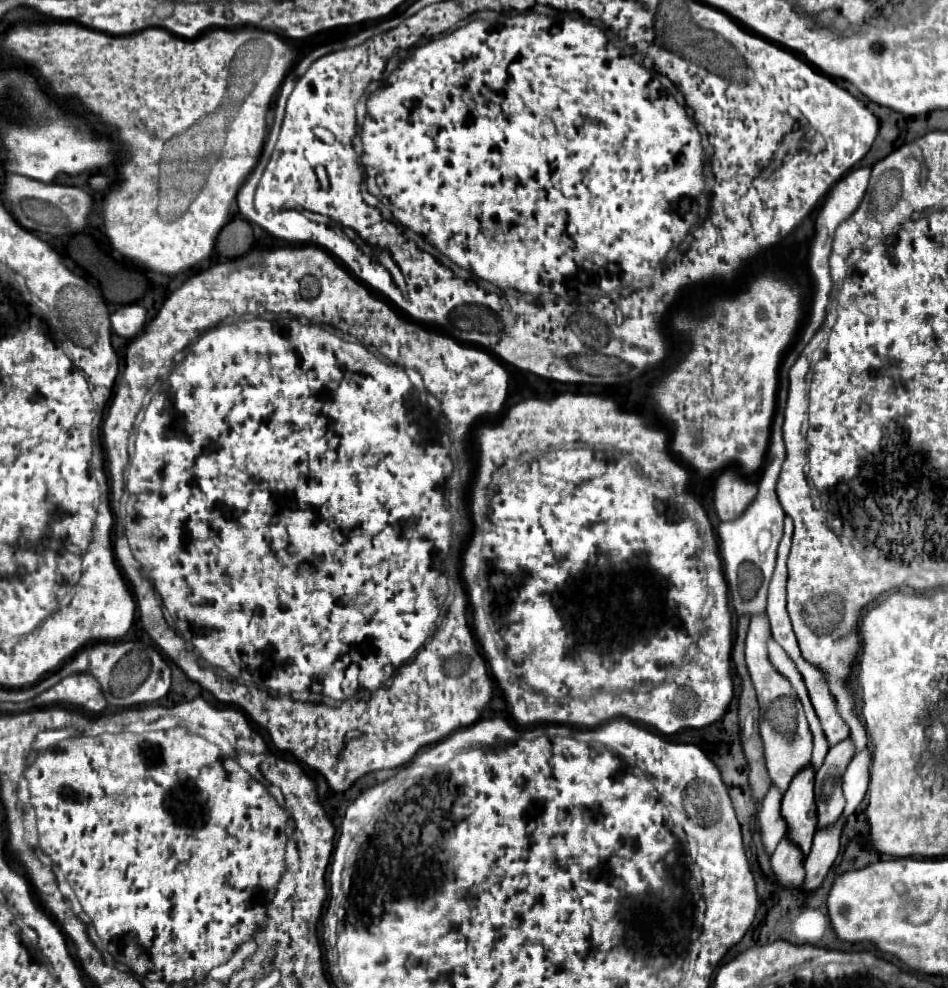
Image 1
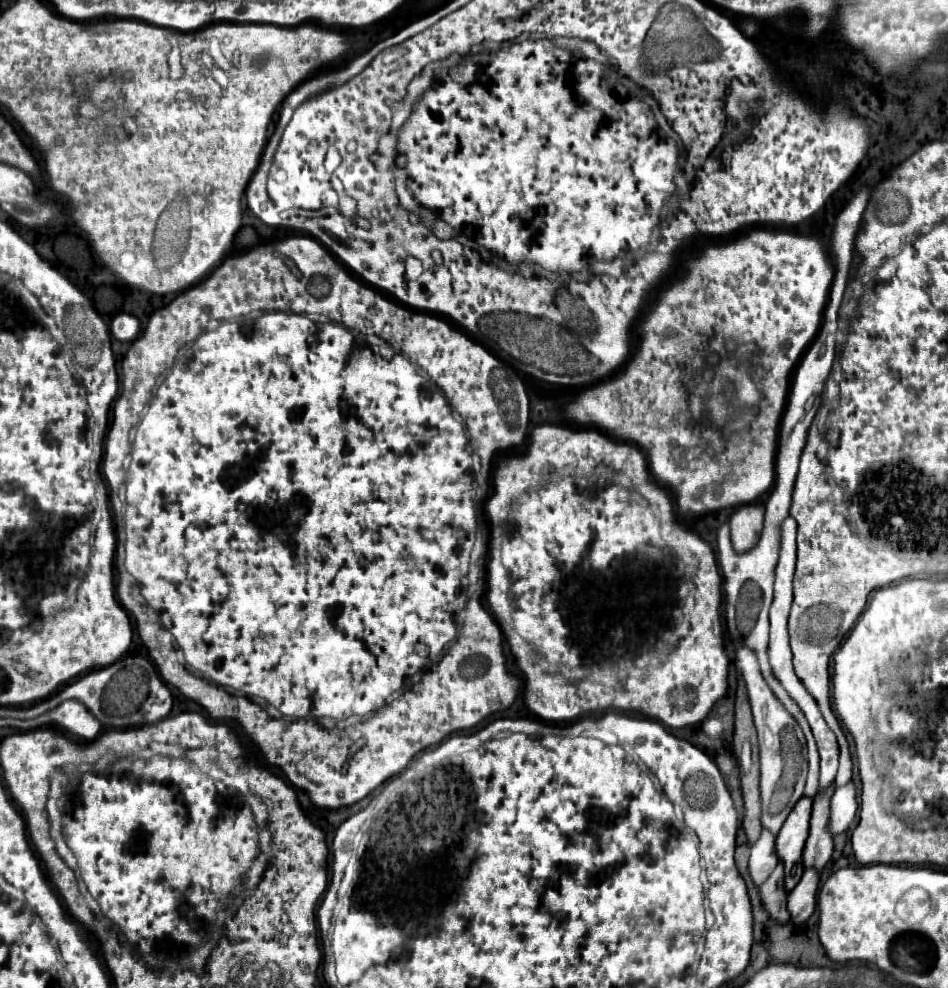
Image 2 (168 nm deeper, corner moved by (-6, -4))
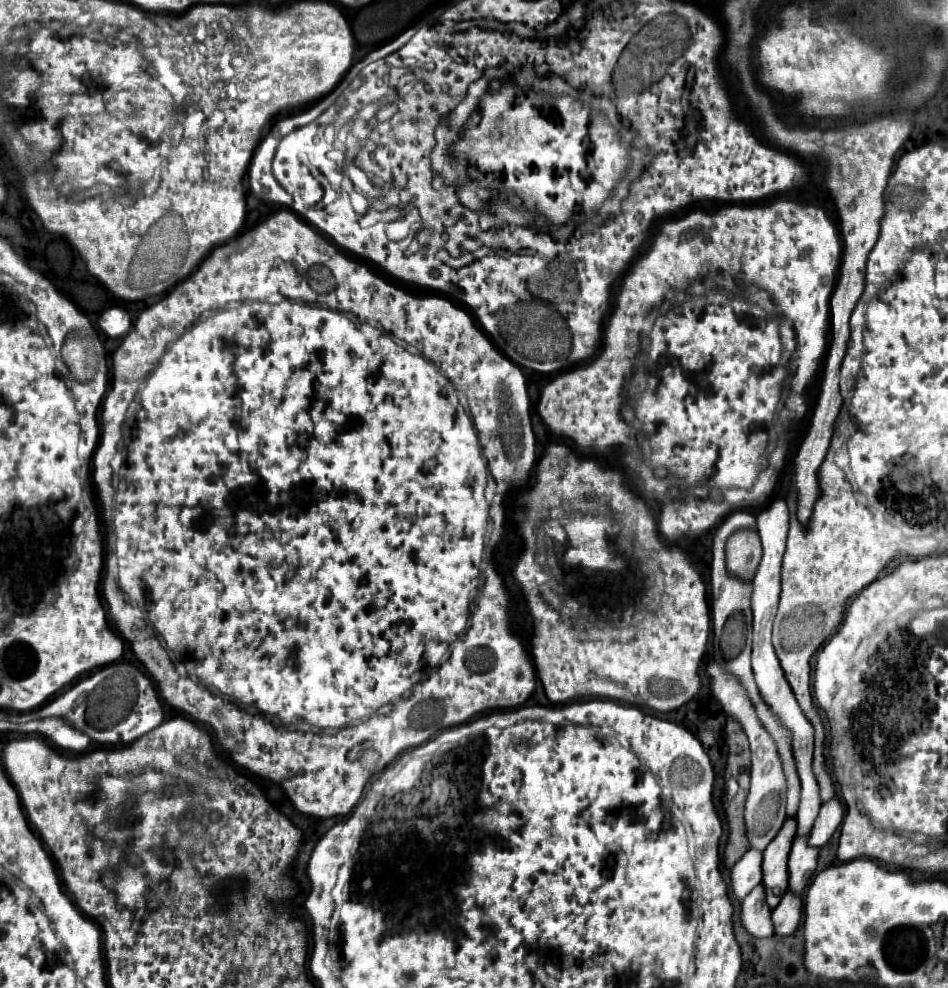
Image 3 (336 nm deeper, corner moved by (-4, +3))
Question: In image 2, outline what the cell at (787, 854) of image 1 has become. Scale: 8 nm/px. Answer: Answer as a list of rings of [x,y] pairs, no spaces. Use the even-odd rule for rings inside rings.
[[[777,865],[769,879],[761,885],[761,901],[773,919],[781,923],[791,919],[787,913],[787,893],[783,893],[783,865]]]

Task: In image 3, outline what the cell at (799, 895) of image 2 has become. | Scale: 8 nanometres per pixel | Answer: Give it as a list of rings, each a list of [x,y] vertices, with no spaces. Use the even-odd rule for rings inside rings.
[[[787,892],[779,902],[779,906],[771,912],[775,934],[791,936],[799,926],[799,918],[801,918],[801,898]]]

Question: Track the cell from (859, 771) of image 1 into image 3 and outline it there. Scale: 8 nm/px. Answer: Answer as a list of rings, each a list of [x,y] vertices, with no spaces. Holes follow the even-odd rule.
[[[833,798],[833,800],[825,802],[821,806],[821,810],[819,810],[819,816],[817,816],[815,824],[813,824],[813,830],[809,834],[807,844],[813,846],[813,848],[825,846],[829,842],[829,838],[833,836],[833,832],[837,830],[837,826],[841,824],[841,820],[843,820],[843,808],[841,808],[839,800]]]

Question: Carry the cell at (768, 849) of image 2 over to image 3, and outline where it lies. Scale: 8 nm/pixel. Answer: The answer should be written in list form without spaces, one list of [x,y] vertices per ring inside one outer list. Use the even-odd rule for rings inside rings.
[[[747,850],[745,856],[731,868],[731,892],[737,900],[743,900],[757,884],[761,884],[763,854]]]

